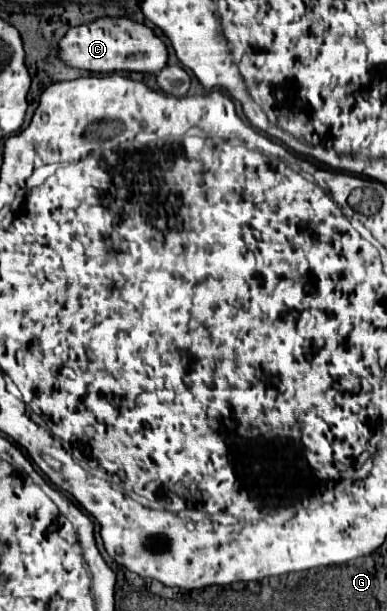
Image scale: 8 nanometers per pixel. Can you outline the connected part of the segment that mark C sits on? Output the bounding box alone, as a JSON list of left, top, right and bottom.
[59,17,169,73]

